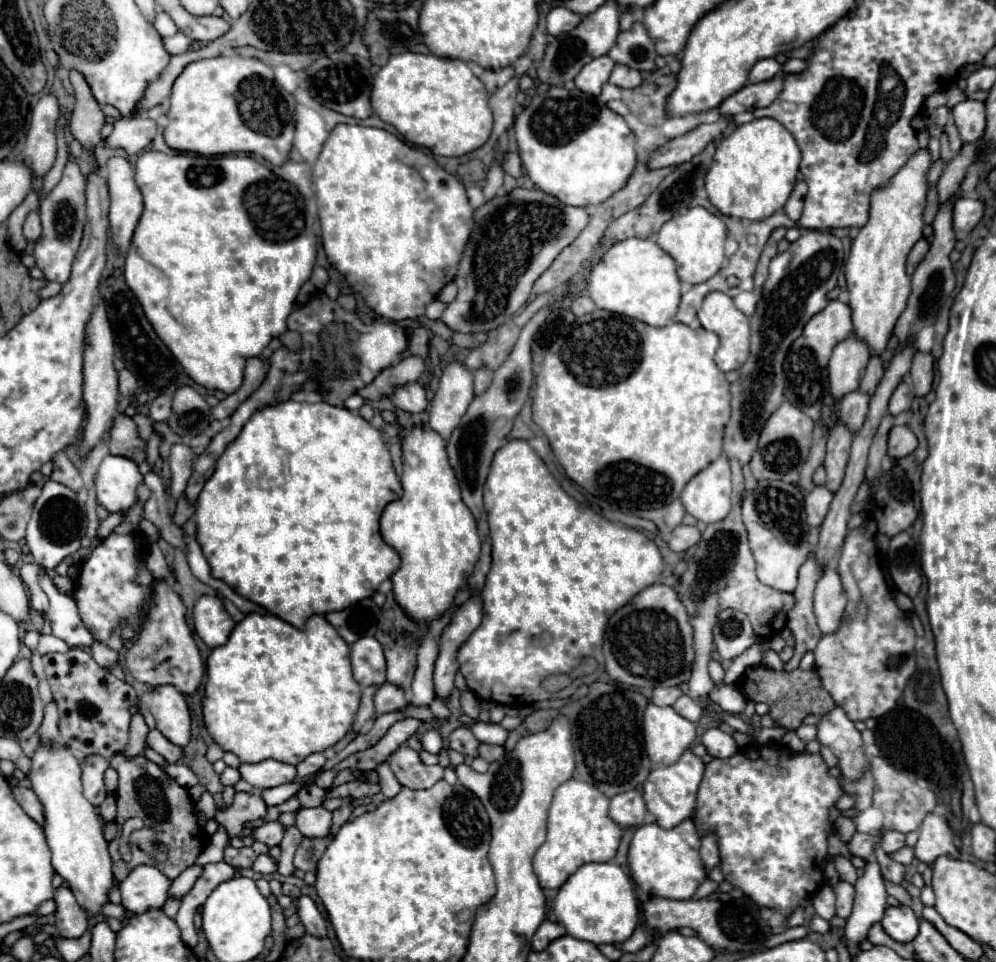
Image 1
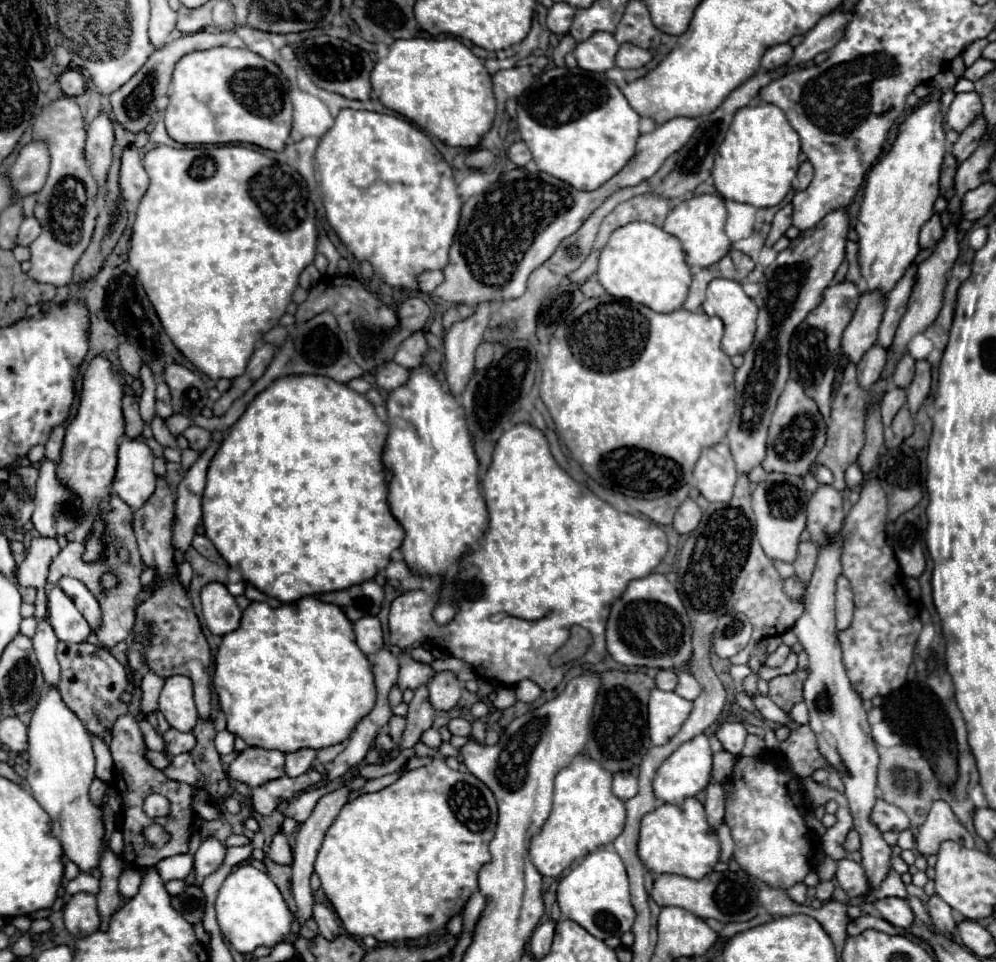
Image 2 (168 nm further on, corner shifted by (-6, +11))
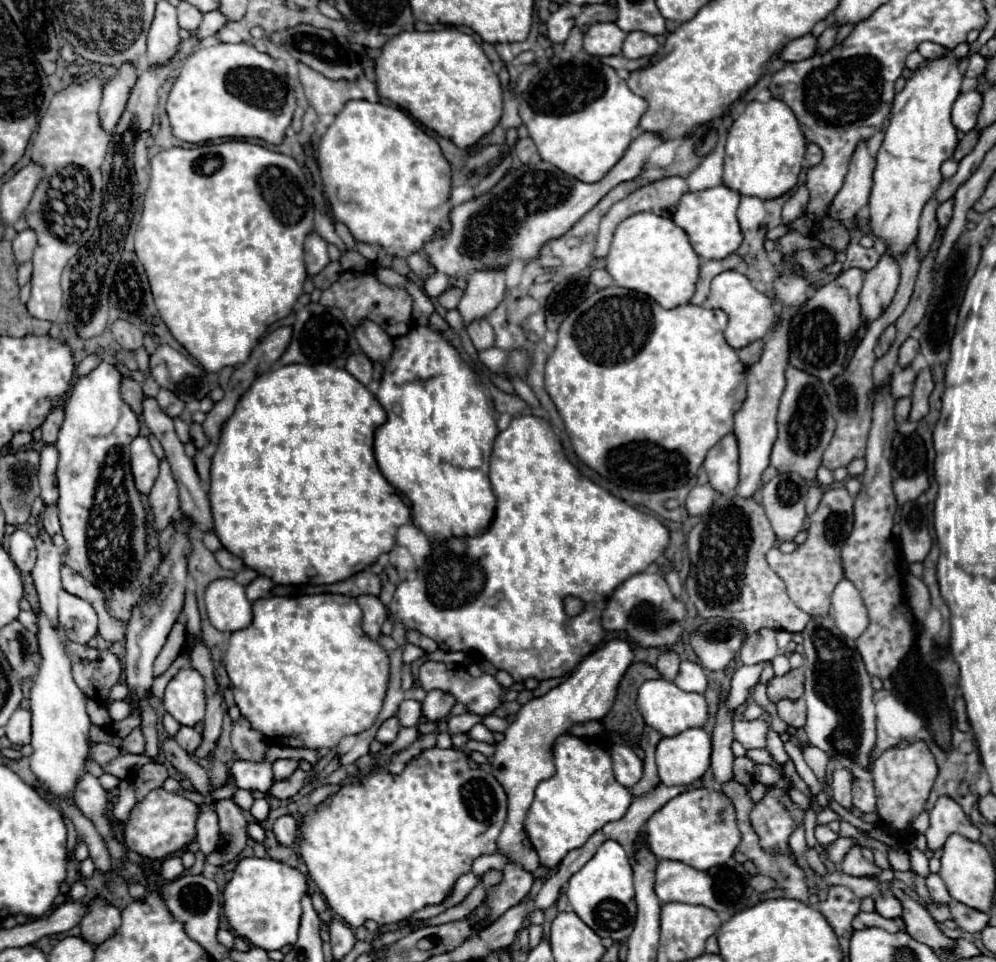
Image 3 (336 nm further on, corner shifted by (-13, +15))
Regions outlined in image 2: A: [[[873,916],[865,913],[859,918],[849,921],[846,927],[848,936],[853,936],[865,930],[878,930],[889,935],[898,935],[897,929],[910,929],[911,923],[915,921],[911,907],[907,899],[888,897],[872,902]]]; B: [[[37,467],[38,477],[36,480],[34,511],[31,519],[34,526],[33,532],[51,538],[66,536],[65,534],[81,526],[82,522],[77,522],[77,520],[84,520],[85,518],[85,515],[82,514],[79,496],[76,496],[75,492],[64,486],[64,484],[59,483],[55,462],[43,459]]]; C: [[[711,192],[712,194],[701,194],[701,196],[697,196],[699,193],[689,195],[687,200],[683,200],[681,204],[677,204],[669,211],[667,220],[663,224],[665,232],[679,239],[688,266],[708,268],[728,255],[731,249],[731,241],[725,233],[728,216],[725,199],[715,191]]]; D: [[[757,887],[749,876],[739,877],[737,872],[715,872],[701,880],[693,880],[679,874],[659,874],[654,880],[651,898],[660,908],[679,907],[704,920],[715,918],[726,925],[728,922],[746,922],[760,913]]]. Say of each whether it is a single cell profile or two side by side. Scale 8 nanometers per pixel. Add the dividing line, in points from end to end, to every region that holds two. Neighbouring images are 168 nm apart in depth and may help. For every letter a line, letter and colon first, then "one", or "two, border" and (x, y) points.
A: two, border (874, 913), (877, 913), (898, 927)
B: one
C: one
D: one

